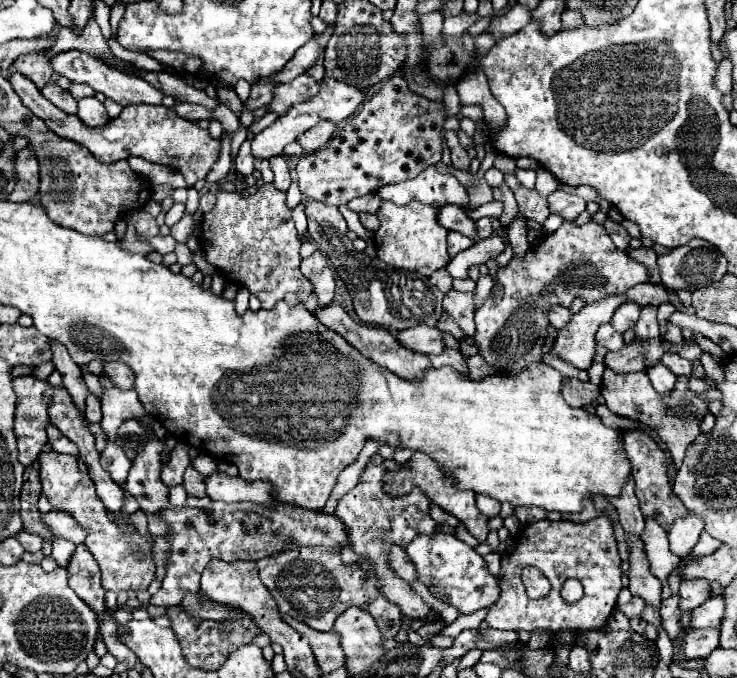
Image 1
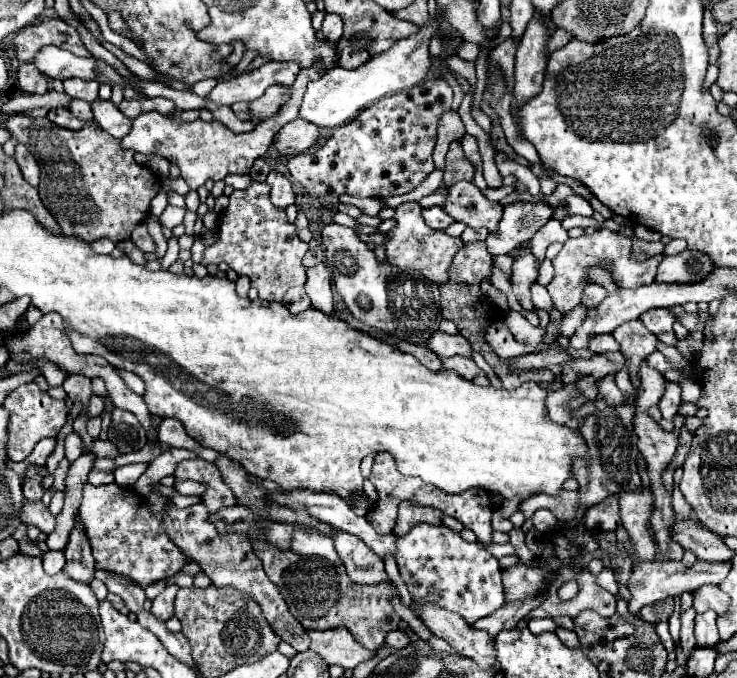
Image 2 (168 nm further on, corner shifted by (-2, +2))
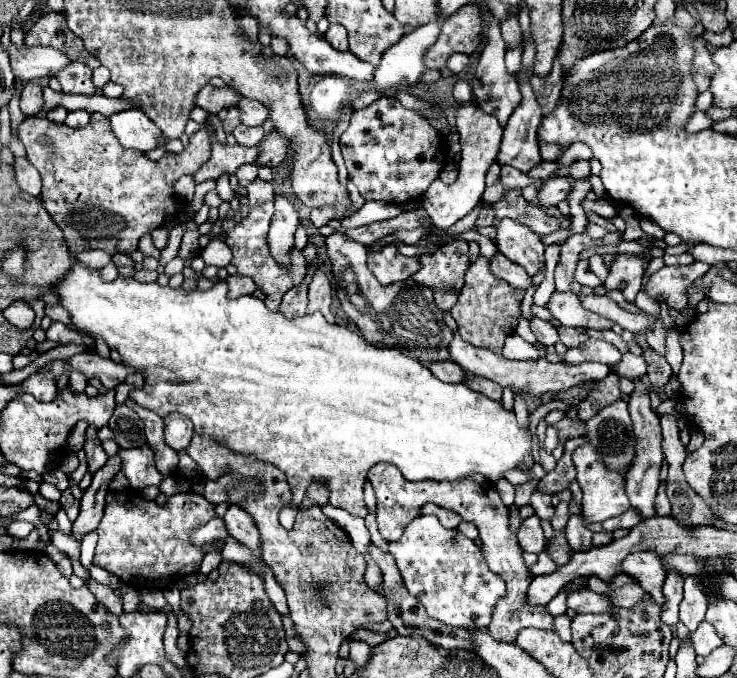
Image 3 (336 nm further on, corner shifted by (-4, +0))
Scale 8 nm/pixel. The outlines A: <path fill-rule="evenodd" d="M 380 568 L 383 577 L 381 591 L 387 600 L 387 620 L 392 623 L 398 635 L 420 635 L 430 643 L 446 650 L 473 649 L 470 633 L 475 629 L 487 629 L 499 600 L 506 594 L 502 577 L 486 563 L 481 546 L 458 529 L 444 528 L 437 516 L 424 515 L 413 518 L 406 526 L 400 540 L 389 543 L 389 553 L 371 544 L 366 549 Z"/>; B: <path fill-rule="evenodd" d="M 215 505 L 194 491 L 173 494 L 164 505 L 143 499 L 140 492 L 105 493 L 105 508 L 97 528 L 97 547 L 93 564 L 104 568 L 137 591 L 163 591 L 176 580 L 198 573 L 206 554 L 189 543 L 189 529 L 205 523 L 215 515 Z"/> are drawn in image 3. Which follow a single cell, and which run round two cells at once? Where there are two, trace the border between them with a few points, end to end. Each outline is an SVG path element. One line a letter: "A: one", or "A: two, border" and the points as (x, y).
A: two, border (389, 552), (405, 588), (421, 603), (429, 615), (448, 626), (464, 626), (473, 630)
B: one

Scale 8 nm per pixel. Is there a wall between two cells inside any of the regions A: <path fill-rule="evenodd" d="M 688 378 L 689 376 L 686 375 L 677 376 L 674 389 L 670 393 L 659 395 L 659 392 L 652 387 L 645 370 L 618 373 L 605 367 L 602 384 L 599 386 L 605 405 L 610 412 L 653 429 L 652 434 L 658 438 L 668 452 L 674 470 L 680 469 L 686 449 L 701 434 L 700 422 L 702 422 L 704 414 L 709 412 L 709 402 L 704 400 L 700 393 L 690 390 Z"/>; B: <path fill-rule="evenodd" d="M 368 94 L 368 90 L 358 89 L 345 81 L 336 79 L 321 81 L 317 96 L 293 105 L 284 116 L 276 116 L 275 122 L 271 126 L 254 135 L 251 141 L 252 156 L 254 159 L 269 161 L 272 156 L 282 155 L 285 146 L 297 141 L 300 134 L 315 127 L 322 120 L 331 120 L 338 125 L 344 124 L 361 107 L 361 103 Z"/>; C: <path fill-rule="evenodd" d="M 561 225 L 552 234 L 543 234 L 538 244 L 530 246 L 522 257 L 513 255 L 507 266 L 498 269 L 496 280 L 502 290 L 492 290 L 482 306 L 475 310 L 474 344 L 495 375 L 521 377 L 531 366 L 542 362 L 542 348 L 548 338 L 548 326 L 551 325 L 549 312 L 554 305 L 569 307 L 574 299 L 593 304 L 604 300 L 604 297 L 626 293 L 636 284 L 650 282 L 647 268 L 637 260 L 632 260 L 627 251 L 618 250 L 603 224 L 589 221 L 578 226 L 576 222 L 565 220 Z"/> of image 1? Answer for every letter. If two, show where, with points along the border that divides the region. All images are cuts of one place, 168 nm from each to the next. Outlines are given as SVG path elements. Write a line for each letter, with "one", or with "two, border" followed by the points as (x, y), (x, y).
A: one
B: one
C: one

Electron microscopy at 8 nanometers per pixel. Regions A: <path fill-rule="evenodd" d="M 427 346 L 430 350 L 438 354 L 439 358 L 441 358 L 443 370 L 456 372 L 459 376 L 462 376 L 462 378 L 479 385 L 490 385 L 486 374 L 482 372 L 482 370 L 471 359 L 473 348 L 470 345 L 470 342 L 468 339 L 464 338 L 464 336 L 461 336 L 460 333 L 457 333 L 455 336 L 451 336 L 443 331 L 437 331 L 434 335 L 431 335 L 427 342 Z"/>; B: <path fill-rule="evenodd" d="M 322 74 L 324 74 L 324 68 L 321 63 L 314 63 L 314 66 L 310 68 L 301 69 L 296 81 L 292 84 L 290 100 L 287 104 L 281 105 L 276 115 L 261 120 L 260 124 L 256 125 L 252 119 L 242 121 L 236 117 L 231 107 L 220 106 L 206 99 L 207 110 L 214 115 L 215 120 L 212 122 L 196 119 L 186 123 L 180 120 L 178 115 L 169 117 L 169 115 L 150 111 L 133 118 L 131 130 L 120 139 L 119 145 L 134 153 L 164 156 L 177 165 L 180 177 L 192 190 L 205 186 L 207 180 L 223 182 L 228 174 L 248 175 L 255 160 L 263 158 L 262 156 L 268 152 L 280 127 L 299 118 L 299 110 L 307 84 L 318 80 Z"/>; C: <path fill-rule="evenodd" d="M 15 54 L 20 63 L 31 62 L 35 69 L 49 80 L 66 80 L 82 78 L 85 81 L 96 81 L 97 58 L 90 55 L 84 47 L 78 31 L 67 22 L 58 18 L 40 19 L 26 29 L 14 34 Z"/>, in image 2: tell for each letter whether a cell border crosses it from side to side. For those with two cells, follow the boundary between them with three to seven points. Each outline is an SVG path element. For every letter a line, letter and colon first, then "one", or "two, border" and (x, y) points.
A: two, border (441, 359), (458, 355), (470, 359)
B: two, border (215, 119), (235, 133), (250, 131), (257, 125)
C: two, border (90, 55), (76, 55), (58, 45), (49, 44), (45, 45), (31, 61)

